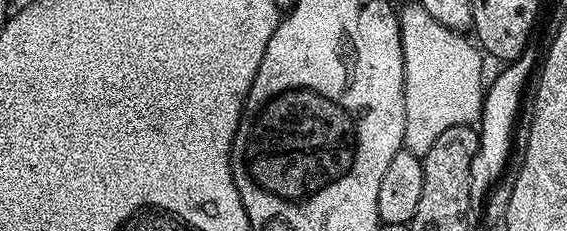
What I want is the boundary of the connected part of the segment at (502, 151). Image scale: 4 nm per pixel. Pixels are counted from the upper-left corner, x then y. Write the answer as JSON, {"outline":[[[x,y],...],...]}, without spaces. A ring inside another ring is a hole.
{"outline":[[[529,46],[519,55],[518,59],[510,61],[493,80],[488,83],[483,97],[482,114],[479,119],[479,146],[474,155],[470,170],[470,208],[472,213],[480,213],[483,201],[491,190],[495,181],[503,173],[504,166],[511,155],[514,143],[515,123],[518,120],[523,91],[532,77],[539,60],[534,47]],[[532,70],[532,72],[531,72]]]}

